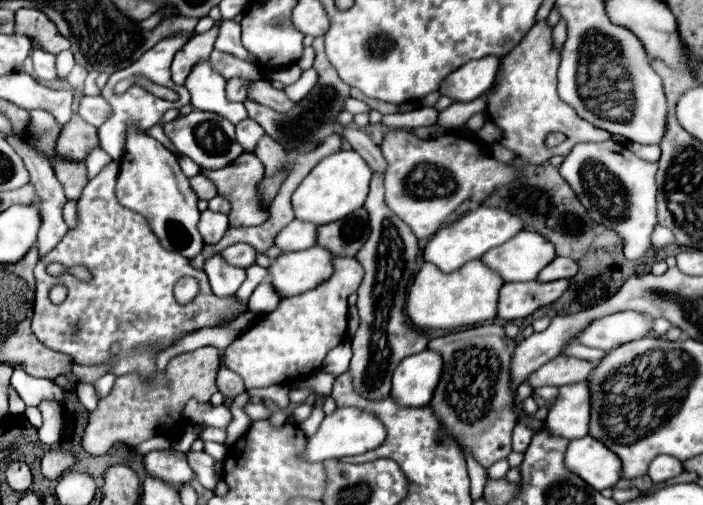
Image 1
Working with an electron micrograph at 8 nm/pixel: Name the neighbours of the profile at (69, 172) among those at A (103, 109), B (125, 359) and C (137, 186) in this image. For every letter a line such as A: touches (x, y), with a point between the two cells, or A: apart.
A: apart
B: touches (83, 189)
C: apart

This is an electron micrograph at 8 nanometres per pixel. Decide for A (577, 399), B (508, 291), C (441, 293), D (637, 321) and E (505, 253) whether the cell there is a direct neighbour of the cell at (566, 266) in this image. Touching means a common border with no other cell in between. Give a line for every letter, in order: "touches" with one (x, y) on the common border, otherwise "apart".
A: apart
B: touches (552, 280)
C: apart
D: apart
E: touches (544, 267)

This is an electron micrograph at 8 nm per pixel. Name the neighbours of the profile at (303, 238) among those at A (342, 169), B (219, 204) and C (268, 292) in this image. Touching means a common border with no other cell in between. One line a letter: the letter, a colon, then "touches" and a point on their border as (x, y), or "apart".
A: touches (306, 221)
B: apart
C: apart

